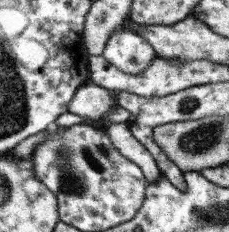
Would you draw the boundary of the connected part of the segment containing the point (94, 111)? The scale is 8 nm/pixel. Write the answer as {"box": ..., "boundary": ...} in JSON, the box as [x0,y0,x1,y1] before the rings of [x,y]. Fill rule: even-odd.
{"box":[67,81,118,121],"boundary":[[[90,81],[78,87],[67,106],[70,113],[98,121],[104,113],[109,113],[116,105],[118,103],[111,94],[111,90]]]}

